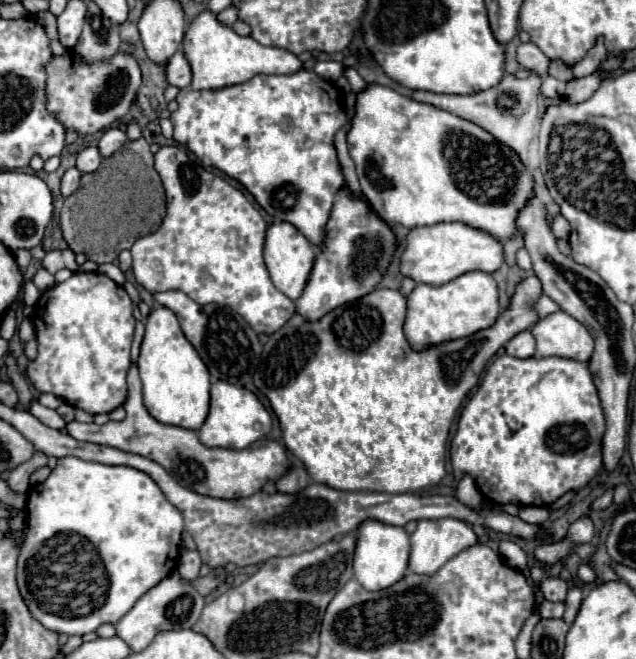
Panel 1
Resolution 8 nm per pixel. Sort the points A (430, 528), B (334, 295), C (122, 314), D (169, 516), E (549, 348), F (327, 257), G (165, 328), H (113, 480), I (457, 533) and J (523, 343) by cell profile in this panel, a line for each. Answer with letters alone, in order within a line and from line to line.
A I
B F
C
D H
E
G
J

